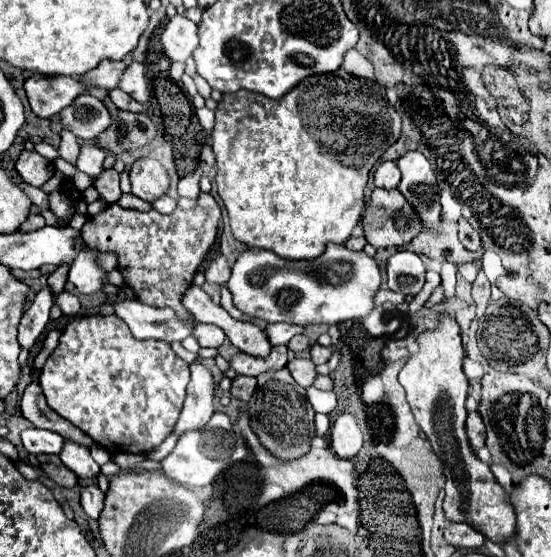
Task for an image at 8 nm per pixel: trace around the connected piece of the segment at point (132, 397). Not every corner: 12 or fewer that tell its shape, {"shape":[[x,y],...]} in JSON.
{"shape":[[77,316],[39,384],[99,446],[155,450],[189,366],[119,316]]}

